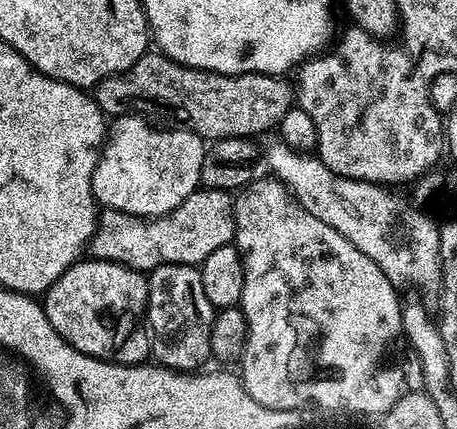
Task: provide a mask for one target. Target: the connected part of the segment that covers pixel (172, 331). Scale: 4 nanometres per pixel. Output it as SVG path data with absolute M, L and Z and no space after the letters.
M162 264L149 271L147 284L146 319L153 359L171 371L197 371L211 357L211 328L216 311L204 295L200 270L195 265Z

